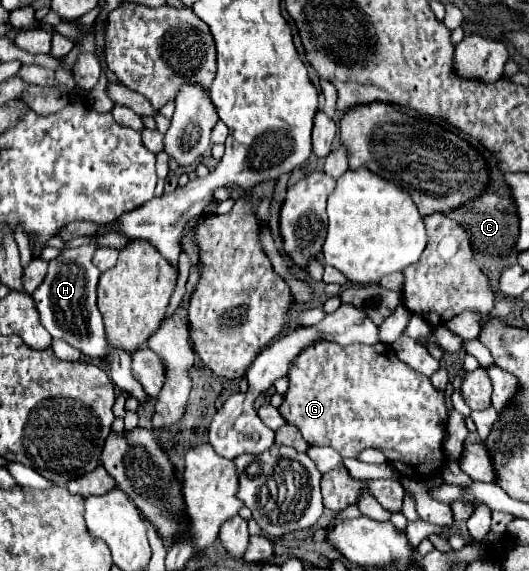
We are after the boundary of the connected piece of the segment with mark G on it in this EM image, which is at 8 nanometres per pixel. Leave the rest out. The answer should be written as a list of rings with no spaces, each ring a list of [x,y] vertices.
[[[317,341],[301,351],[289,367],[289,389],[279,413],[289,425],[295,425],[309,445],[329,445],[343,457],[357,457],[363,449],[379,449],[385,453],[389,465],[403,477],[425,481],[441,473],[445,463],[443,439],[447,427],[445,391],[431,385],[429,377],[421,377],[411,367],[397,359],[395,351],[385,345],[335,345]]]

